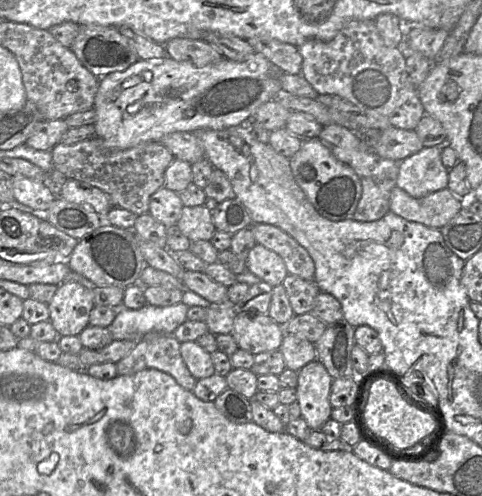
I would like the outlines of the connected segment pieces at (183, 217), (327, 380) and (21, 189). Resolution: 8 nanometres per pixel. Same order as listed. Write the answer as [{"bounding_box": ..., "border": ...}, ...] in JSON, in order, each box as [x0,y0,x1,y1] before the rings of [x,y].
[{"bounding_box":[176,203,216,242],"border":[[[210,203],[193,207],[183,206],[176,225],[191,242],[210,240],[216,231]]]},{"bounding_box":[297,359,334,430],"border":[[[317,359],[309,362],[298,372],[297,402],[301,416],[311,430],[321,429],[331,418],[331,384],[334,378]]]},{"bounding_box":[9,177,55,211],"border":[[[25,177],[9,178],[14,200],[34,210],[47,211],[55,195],[43,182]]]}]

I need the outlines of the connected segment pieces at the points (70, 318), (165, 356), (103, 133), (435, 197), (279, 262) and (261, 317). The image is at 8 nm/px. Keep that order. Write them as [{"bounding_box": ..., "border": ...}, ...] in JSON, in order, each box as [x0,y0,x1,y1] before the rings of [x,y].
[{"bounding_box":[48,283,94,337],"border":[[[61,283],[48,304],[49,322],[59,337],[79,336],[89,326],[94,308],[92,285]]]},{"bounding_box":[116,335,197,391],"border":[[[173,335],[141,340],[126,357],[116,363],[117,374],[131,376],[146,369],[155,369],[170,375],[180,386],[192,391],[197,380],[183,360],[180,344]]]},{"bounding_box":[92,53,281,150],"border":[[[258,53],[245,61],[236,62],[222,58],[204,67],[175,61],[170,57],[138,59],[124,71],[99,78],[92,108],[95,111],[95,138],[100,139],[107,149],[125,150],[146,142],[160,142],[166,134],[173,132],[223,130],[246,124],[259,106],[281,93],[279,74],[279,71]]]},{"bounding_box":[390,187,465,229],"border":[[[394,187],[390,195],[390,211],[408,221],[440,229],[465,207],[465,202],[447,187],[421,198],[411,197]]]},{"bounding_box":[246,244,288,287],"border":[[[256,244],[248,253],[246,270],[271,287],[283,283],[288,271],[283,259],[274,251]]]},{"bounding_box":[230,311,285,355],"border":[[[237,311],[230,334],[238,348],[256,355],[280,350],[285,331],[284,327],[268,314],[247,314]]]}]

